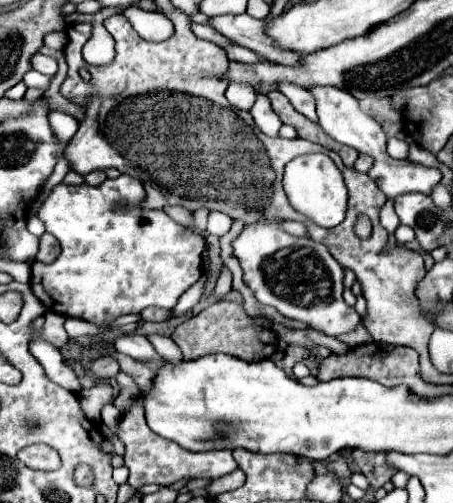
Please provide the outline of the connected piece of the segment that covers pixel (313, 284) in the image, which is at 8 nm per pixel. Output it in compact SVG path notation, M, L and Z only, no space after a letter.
M265 219L253 225L245 225L239 237L233 241L233 255L239 259L239 265L243 269L243 281L253 291L255 299L263 305L275 307L283 317L307 323L309 327L331 337L351 333L361 323L361 317L357 315L357 311L349 307L341 297L343 267L331 257L329 249L325 245L317 245L309 237L291 237L281 229L279 219Z

